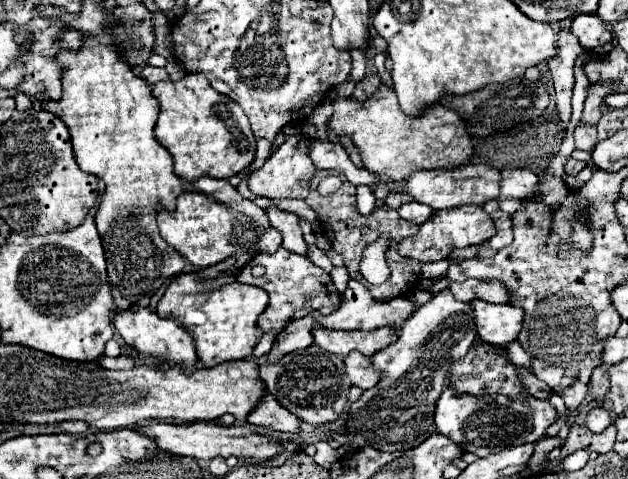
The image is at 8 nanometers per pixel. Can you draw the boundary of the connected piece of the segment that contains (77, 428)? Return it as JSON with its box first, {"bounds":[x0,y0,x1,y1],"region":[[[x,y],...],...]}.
{"bounds":[58,422,90,434],"region":[[[60,422],[58,426],[62,428],[62,432],[68,432],[68,434],[84,434],[90,428],[86,422]]]}

